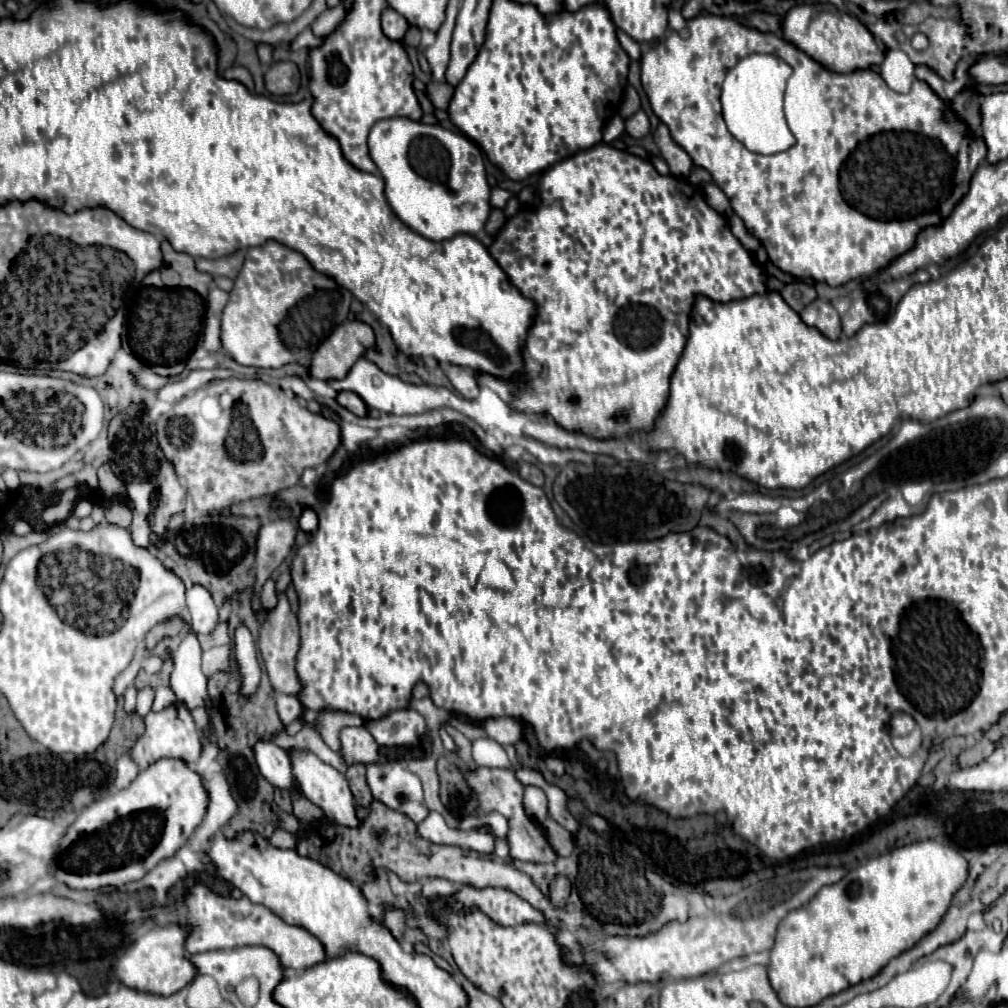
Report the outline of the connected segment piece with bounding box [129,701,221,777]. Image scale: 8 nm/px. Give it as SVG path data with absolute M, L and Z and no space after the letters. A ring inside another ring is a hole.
M177 701L177 705L169 705L165 707L163 711L149 711L145 715L145 733L137 739L137 743L133 745L133 749L129 751L131 759L137 763L139 769L145 769L149 767L155 759L163 759L163 757L179 757L179 759L185 759L189 766L194 771L201 773L203 777L203 771L205 771L205 761L211 761L211 765L219 765L221 767L221 761L216 757L216 741L213 735L213 743L207 741L204 743L203 749L203 731L199 731L193 723L193 717L191 717L191 711Z

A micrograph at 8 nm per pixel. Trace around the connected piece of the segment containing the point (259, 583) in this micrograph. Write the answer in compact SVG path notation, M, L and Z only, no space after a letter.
M281 519L261 525L261 529L255 535L255 589L251 599L255 615L263 613L259 591L265 585L265 581L271 577L271 573L289 555L295 541L295 531L297 531L295 525Z

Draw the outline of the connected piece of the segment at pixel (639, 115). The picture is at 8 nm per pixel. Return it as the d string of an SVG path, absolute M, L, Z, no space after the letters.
M637 111L635 115L631 115L629 119L625 119L625 131L631 135L631 137L645 137L649 133L649 119L645 115L645 111Z

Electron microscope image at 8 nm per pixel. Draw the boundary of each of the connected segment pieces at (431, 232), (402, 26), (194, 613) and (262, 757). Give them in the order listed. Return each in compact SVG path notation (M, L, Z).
M393 117L381 119L369 133L369 155L385 179L385 197L397 217L431 241L459 233L475 235L489 217L489 183L485 159L469 139L439 125Z
M385 7L381 11L381 27L383 27L383 33L393 39L393 41L403 41L403 35L407 31L407 21L397 13L393 11L391 7Z
M193 585L187 591L187 609L191 615L191 625L197 633L211 635L217 629L217 625L219 625L217 605L205 587Z
M257 743L253 747L257 755L257 767L261 775L279 789L291 789L295 785L295 777L291 773L291 763L287 753L275 743Z

